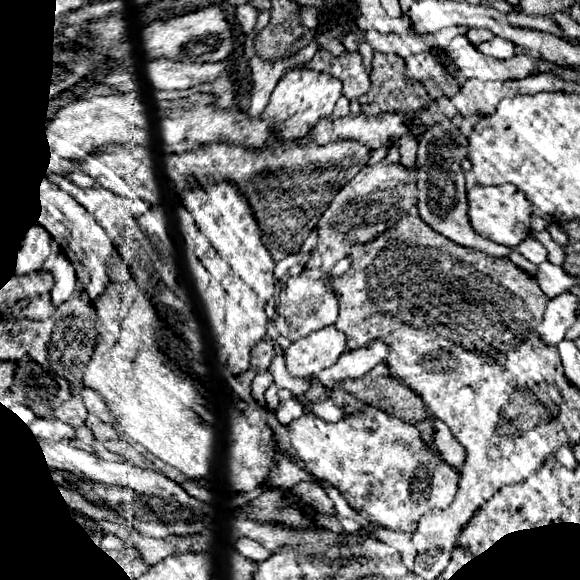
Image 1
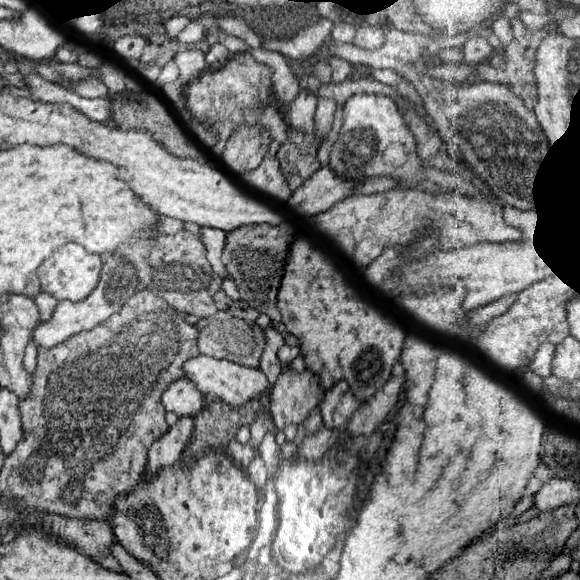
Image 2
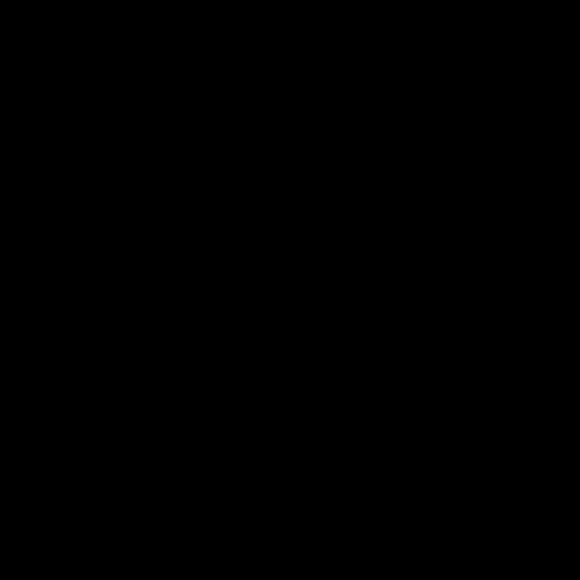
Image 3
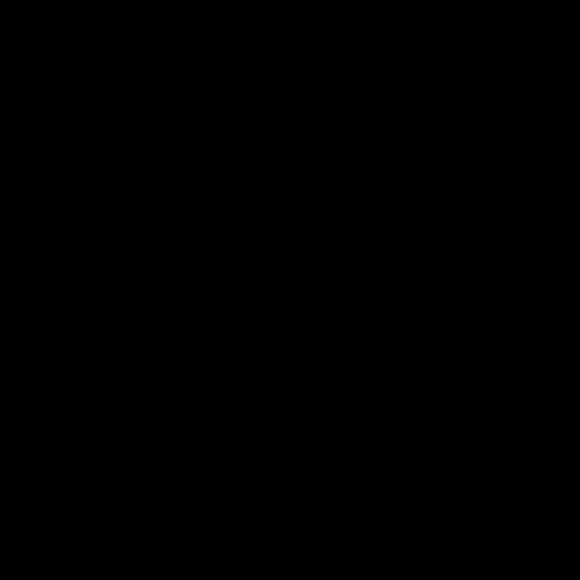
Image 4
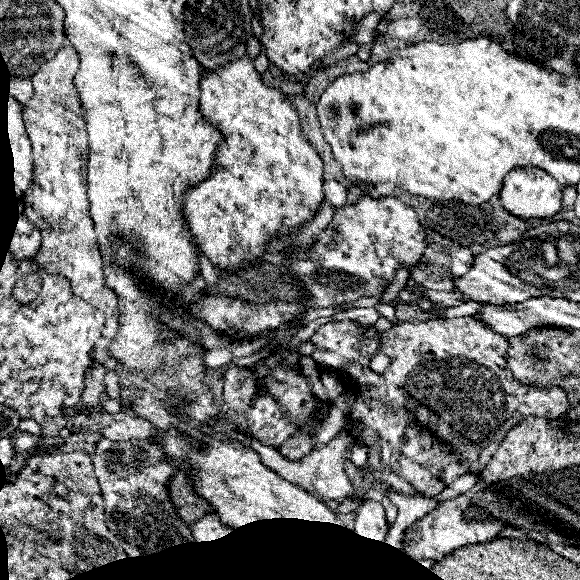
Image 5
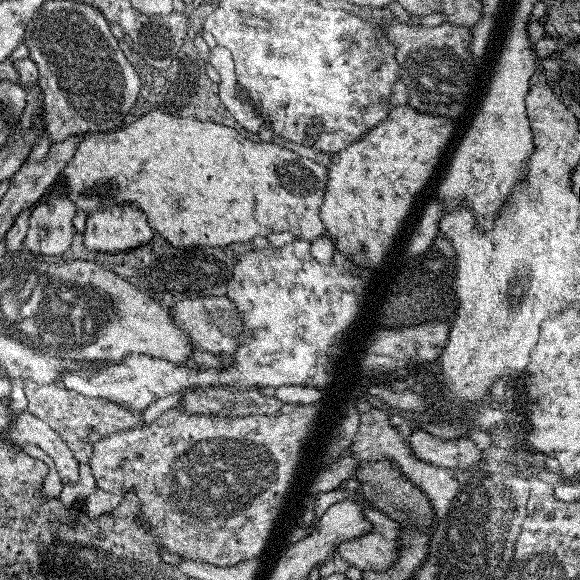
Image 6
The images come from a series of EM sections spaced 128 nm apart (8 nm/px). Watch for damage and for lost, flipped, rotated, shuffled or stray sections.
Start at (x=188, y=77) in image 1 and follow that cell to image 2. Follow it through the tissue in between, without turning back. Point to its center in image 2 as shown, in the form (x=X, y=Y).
(x=323, y=190)

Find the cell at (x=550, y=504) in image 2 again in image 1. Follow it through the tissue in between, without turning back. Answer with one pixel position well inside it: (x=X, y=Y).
(x=55, y=430)

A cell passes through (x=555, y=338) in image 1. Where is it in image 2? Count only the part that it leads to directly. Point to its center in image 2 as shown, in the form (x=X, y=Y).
(x=19, y=316)

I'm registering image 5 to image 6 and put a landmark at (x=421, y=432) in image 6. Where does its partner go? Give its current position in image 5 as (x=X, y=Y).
(x=196, y=402)

